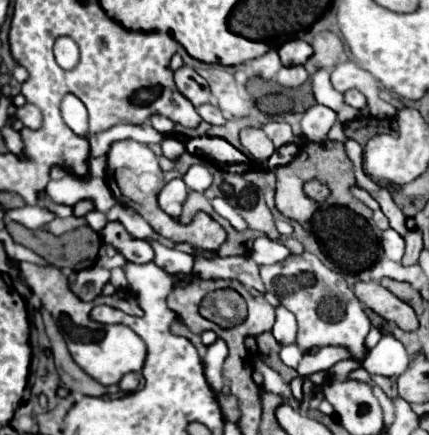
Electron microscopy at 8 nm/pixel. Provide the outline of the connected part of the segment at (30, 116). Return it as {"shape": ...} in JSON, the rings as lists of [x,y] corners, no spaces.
{"shape":[[[24,104],[20,108],[16,108],[16,116],[24,122],[24,126],[36,130],[42,126],[42,116],[40,116],[40,110],[34,106],[34,104]]]}

